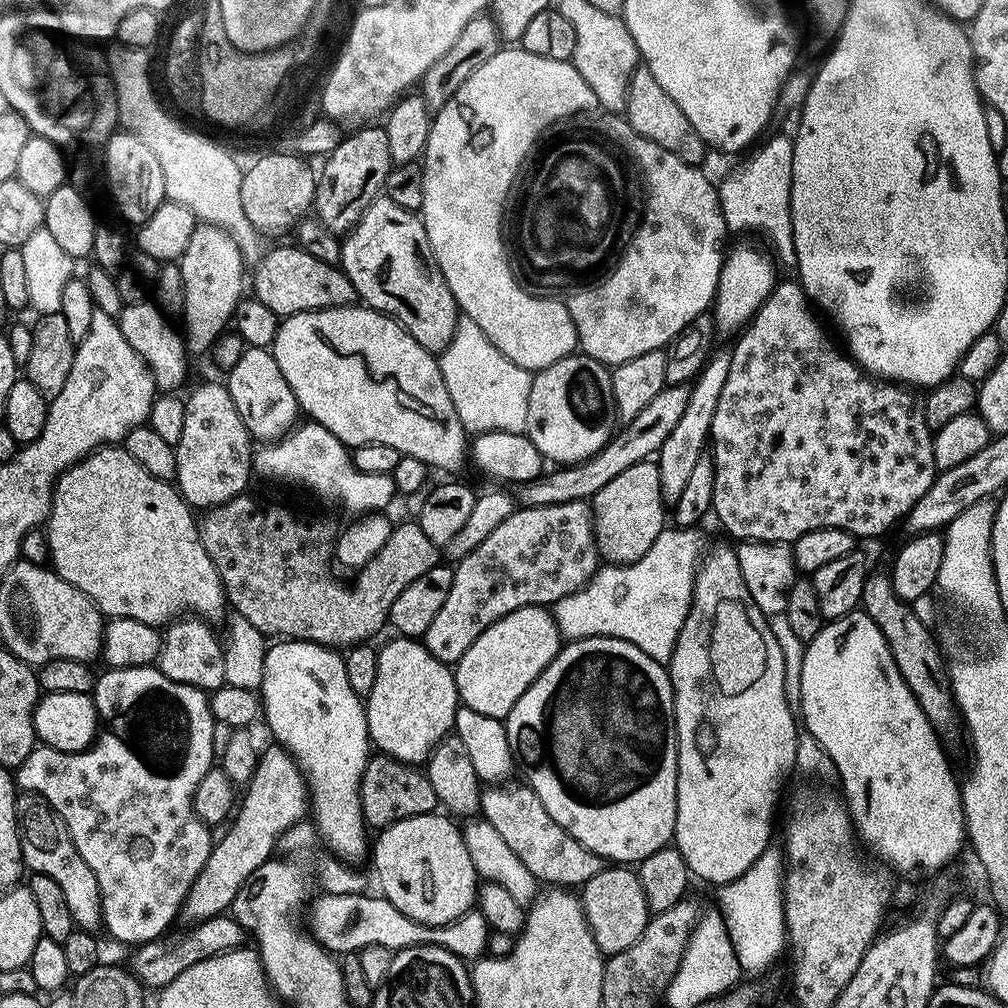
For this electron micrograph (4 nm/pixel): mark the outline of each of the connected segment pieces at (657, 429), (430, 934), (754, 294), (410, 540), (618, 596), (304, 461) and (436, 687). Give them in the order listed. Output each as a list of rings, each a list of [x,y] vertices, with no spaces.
[[[687,384],[667,385],[639,414],[634,414],[634,418],[623,425],[624,433],[621,436],[620,433],[613,435],[602,451],[591,456],[583,464],[560,466],[552,470],[556,472],[550,474],[548,472],[537,477],[536,480],[521,483],[514,492],[517,501],[525,508],[554,506],[575,500],[591,501],[618,474],[659,453],[662,442],[666,442],[666,438],[670,438],[674,425],[680,421],[682,412],[686,409],[689,389]]]
[[[363,892],[360,894],[350,893],[344,895],[330,895],[323,893],[319,895],[319,899],[312,906],[312,929],[310,934],[313,939],[316,939],[328,952],[338,956],[345,956],[359,952],[368,945],[386,946],[387,949],[393,952],[409,948],[414,945],[434,944],[440,948],[448,949],[455,956],[465,962],[474,962],[481,959],[488,948],[488,938],[490,929],[488,920],[478,910],[467,912],[466,915],[460,916],[454,923],[442,924],[436,928],[428,925],[414,922],[407,918],[396,906],[388,899],[381,895],[368,896],[369,893]]]
[[[736,244],[727,249],[714,299],[714,324],[719,331],[721,328],[724,332],[735,333],[743,329],[778,283],[778,275],[772,269],[773,257],[760,248],[752,244]]]
[[[239,495],[216,508],[207,509],[199,517],[198,527],[202,546],[206,554],[210,554],[210,562],[214,562],[220,571],[220,580],[231,611],[246,618],[246,622],[250,622],[250,626],[257,628],[266,638],[305,640],[337,650],[347,650],[371,641],[371,636],[388,624],[390,606],[394,606],[398,594],[402,594],[402,590],[406,590],[414,578],[419,578],[421,574],[426,574],[426,570],[441,563],[441,549],[430,542],[426,534],[422,534],[419,522],[397,523],[386,546],[382,546],[380,553],[370,558],[370,562],[366,562],[366,566],[355,573],[356,584],[347,588],[332,573],[338,528],[320,516],[308,516],[303,520],[280,504],[268,504],[263,508],[249,496]]]
[[[665,527],[638,561],[597,568],[586,587],[562,598],[554,606],[561,637],[574,641],[586,636],[613,636],[638,646],[638,650],[654,658],[654,662],[667,665],[692,605],[696,570],[706,548],[700,531],[699,527]]]
[[[304,422],[292,429],[283,440],[268,442],[254,452],[254,468],[266,479],[285,480],[300,488],[309,488],[316,496],[341,504],[352,514],[380,512],[397,495],[391,476],[362,474],[352,465],[349,449],[326,426],[315,422]]]
[[[394,636],[378,654],[374,687],[365,703],[369,741],[383,755],[421,765],[453,729],[460,707],[455,673],[413,637]]]

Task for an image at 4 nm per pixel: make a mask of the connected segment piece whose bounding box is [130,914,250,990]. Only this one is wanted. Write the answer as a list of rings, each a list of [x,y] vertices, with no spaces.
[[[230,914],[215,916],[214,918],[201,920],[189,927],[186,934],[182,935],[176,942],[166,942],[161,938],[150,943],[139,945],[133,952],[130,970],[132,974],[145,987],[149,989],[162,990],[174,980],[183,970],[206,958],[217,956],[230,949],[245,947],[249,941],[249,934],[236,918]]]

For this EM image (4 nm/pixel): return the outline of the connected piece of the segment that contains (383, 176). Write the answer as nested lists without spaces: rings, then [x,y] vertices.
[[[360,126],[357,132],[343,137],[333,152],[327,153],[328,168],[319,169],[316,182],[314,216],[328,232],[347,234],[377,196],[385,191],[387,176],[394,165],[390,158],[390,141],[383,126]]]

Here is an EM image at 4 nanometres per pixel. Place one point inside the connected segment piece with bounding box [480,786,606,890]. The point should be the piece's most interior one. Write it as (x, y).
(555, 858)

